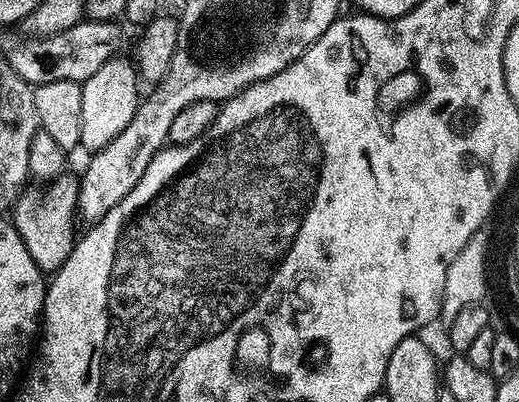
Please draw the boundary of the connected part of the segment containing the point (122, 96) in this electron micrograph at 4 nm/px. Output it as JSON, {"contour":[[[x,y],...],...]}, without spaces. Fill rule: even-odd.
{"contour":[[[116,55],[96,71],[88,80],[84,81],[81,94],[83,96],[83,110],[81,112],[81,148],[88,153],[95,153],[107,146],[108,143],[124,131],[124,127],[132,121],[132,116],[138,110],[140,86],[135,66]]]}

